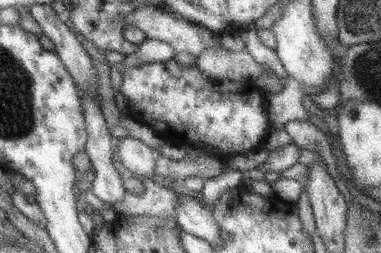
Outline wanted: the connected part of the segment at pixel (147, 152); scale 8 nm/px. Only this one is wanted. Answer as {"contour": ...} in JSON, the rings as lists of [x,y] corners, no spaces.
{"contour":[[[124,137],[118,139],[120,161],[136,176],[154,178],[154,165],[160,154],[157,149],[146,145],[140,139]]]}

